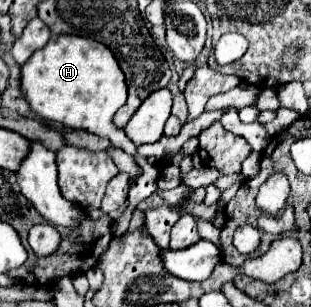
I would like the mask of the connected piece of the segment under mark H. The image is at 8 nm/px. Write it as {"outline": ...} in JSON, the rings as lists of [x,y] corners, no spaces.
{"outline":[[[58,35],[34,51],[30,59],[20,67],[20,93],[28,103],[34,117],[44,121],[56,121],[70,129],[84,129],[98,137],[110,139],[114,147],[126,151],[142,167],[142,175],[134,182],[128,193],[128,206],[113,224],[113,234],[119,236],[129,227],[137,205],[157,190],[160,172],[140,157],[136,145],[126,137],[122,129],[114,125],[114,113],[126,103],[126,77],[118,67],[114,55],[98,41],[78,35]]]}

